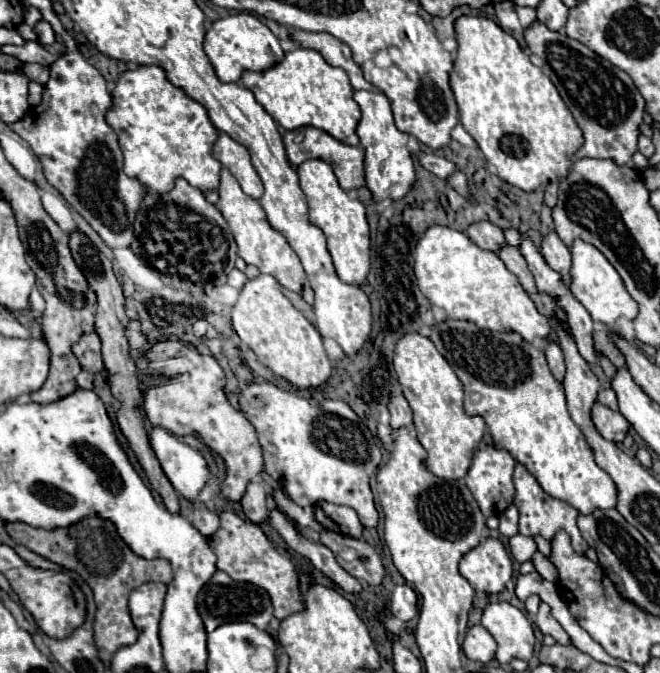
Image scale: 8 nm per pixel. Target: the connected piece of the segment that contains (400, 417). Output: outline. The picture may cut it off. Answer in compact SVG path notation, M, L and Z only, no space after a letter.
M392 395L388 403L390 415L392 415L392 429L402 429L402 427L412 427L412 411L404 395Z

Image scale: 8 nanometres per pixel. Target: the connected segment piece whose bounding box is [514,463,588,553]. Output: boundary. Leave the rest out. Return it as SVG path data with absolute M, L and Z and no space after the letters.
M522 463L516 465L516 471L514 471L514 485L516 485L516 497L514 497L514 505L518 507L520 511L520 533L522 535L542 535L544 539L552 539L554 533L558 529L564 529L570 539L572 539L572 547L578 551L578 553L584 553L586 551L586 541L582 539L580 531L578 531L578 525L576 525L576 509L570 507L568 503L556 499L556 497L550 497L546 491L542 491L542 487L538 485L538 481L534 479L532 473L526 471L526 467Z

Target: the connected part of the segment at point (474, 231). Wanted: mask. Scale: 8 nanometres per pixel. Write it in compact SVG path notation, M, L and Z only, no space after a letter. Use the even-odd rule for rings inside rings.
M476 221L472 223L468 229L466 229L466 235L482 249L488 249L488 251L494 251L498 253L498 247L502 247L506 241L504 241L504 233L500 227L496 227L494 223L490 221Z

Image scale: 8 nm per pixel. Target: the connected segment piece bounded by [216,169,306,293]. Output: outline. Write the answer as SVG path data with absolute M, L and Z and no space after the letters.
M222 169L218 191L220 191L220 199L218 199L216 207L220 209L220 213L224 215L224 219L230 225L230 231L232 231L236 243L238 243L238 255L248 265L256 265L262 273L274 275L282 287L300 293L302 285L306 283L306 275L304 275L302 263L300 263L298 255L294 253L294 249L290 247L290 243L286 241L286 237L268 223L262 205L256 199L250 199L242 191L238 179L228 169Z

